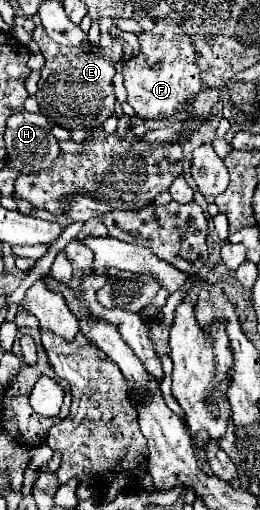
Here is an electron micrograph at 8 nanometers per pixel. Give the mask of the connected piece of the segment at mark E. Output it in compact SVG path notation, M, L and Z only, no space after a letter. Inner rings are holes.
M33 16L35 22L32 40L40 46L44 54L42 78L38 82L36 100L40 104L40 112L50 118L50 124L58 124L66 130L92 130L100 128L114 114L114 64L120 62L123 49L119 43L108 48L100 48L96 44L84 42L78 48L64 48L48 38L39 16Z

